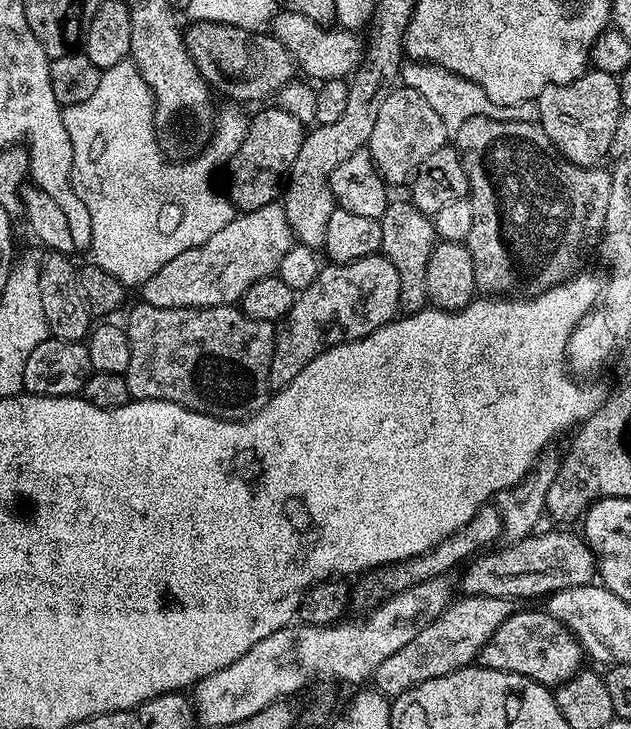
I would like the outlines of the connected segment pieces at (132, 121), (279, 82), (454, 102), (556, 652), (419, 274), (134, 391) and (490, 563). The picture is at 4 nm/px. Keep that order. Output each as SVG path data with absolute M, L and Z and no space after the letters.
M126 59L118 62L118 66L103 69L98 90L94 90L86 102L64 108L63 114L66 134L70 134L74 150L72 183L82 202L86 202L90 223L94 225L90 256L97 268L106 270L106 274L114 274L118 282L126 286L145 284L162 270L162 266L166 266L166 262L178 258L178 254L186 250L200 248L210 234L222 230L226 222L237 216L232 201L221 189L220 192L216 189L212 175L220 163L221 167L235 154L236 147L242 142L246 127L246 116L242 113L232 108L226 109L221 116L219 113L214 124L212 148L205 147L191 162L173 162L165 157L160 146L156 130L156 100L150 86L131 59Z
M192 22L187 26L189 28L184 32L184 42L188 46L190 58L209 89L217 93L220 91L232 100L264 100L267 96L275 97L282 88L297 79L296 59L290 54L290 50L286 50L286 46L282 46L277 36L264 32L247 32L238 26L214 22Z
M417 63L415 67L410 87L418 94L422 94L426 102L430 102L430 106L434 106L438 118L442 118L442 122L449 130L458 129L462 126L462 122L470 122L470 118L479 116L527 124L535 124L540 119L540 111L535 100L527 100L521 104L499 104L488 97L486 90L482 90L482 86L456 76L452 72L447 72L446 69L439 68L436 64Z
M516 610L513 611L510 618L506 618L506 622L502 622L502 626L498 626L498 630L494 630L490 642L486 642L486 646L480 648L478 660L485 668L522 674L539 684L559 686L581 671L583 664L580 663L585 663L586 657L584 649L572 637L572 633L569 632L566 625L560 624L547 610L540 610L540 612L520 612L520 610Z
M404 198L404 200L393 199L389 202L384 213L380 215L379 221L382 226L380 252L391 262L394 270L398 270L401 309L408 314L419 312L429 303L428 291L426 290L426 266L430 262L430 254L435 250L438 243L433 217L427 216L422 210L418 210L418 206L414 206L411 199Z
M137 302L132 309L129 307L128 324L126 331L130 338L130 366L123 372L126 378L126 386L130 386L132 400L165 400L174 402L183 408L189 408L195 412L201 412L207 416L216 416L219 420L245 420L253 416L258 410L268 405L270 395L270 358L274 358L274 342L276 341L277 325L271 320L255 320L250 318L239 306L223 304L222 306L210 306L209 308L163 308L162 306L150 306L143 302Z
M540 530L524 540L509 543L501 552L488 550L469 559L463 565L460 584L458 580L459 591L466 596L502 596L505 600L519 602L593 583L598 576L596 553L583 535L568 532L572 530L560 531L564 532Z

